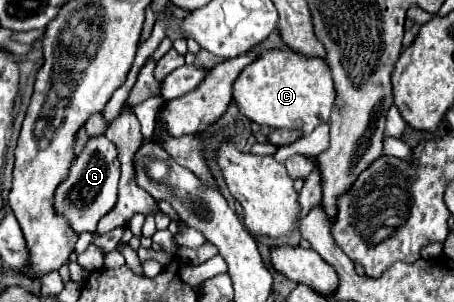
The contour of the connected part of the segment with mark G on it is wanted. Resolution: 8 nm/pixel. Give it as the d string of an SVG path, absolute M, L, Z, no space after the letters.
M104 135L92 137L86 149L80 153L80 157L74 159L68 179L56 189L56 211L70 221L72 229L78 235L84 231L96 233L98 221L108 211L112 211L112 207L118 201L118 179L120 179L120 161L116 147L108 143Z

